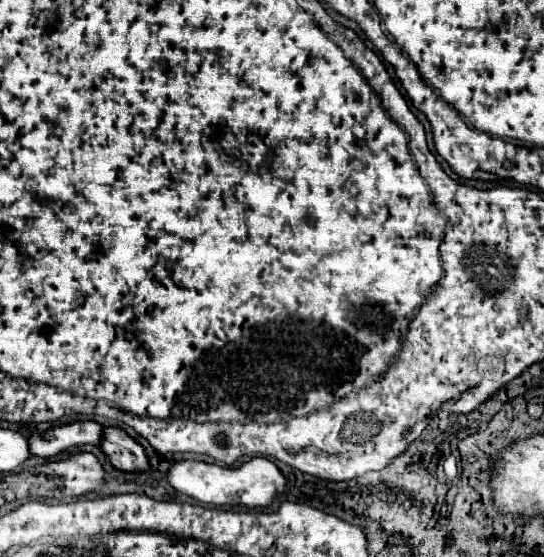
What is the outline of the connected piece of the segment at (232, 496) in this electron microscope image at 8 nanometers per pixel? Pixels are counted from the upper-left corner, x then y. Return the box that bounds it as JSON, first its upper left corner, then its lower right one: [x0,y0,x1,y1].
[169,458,285,508]

